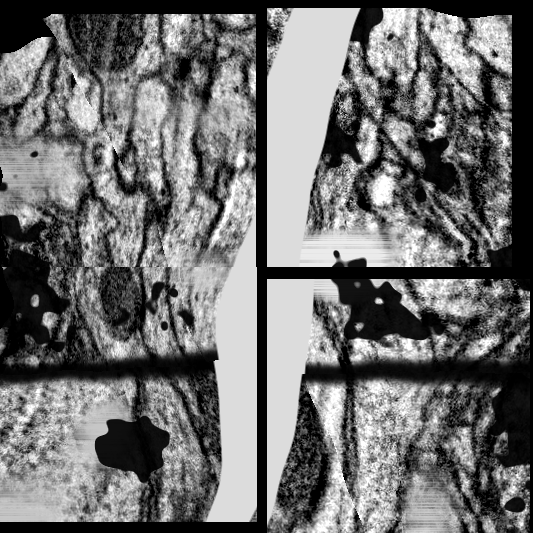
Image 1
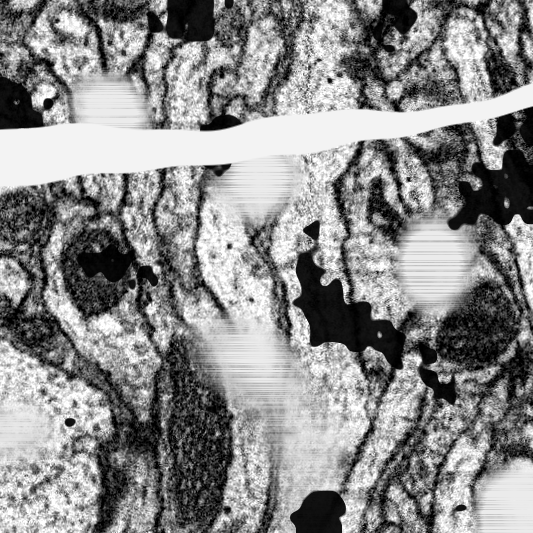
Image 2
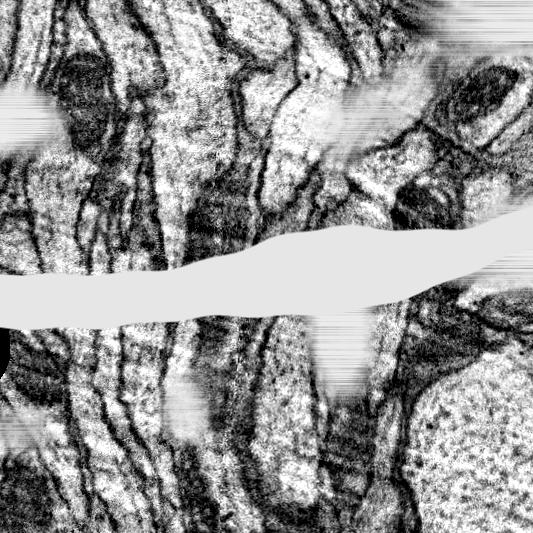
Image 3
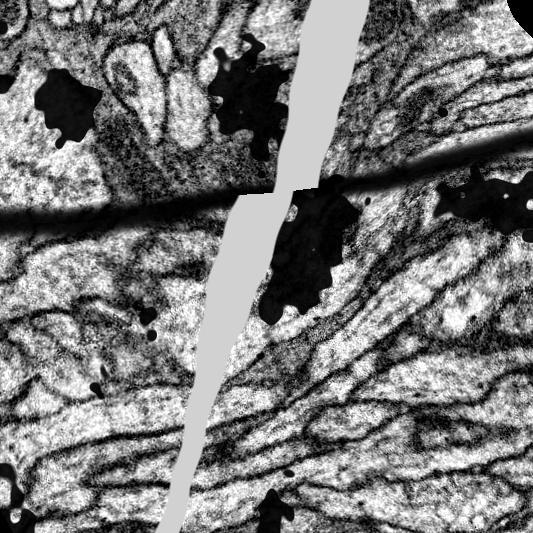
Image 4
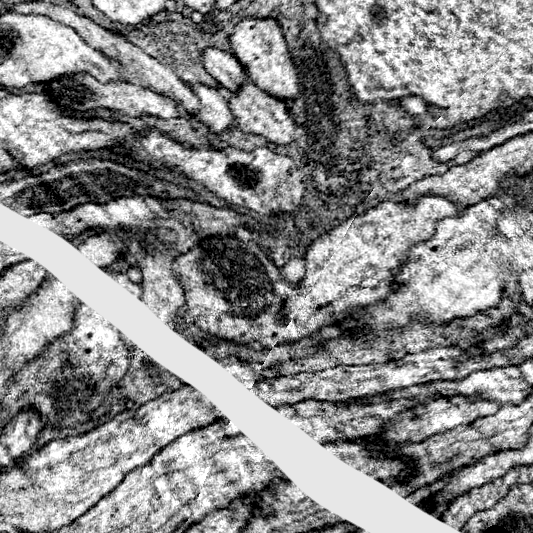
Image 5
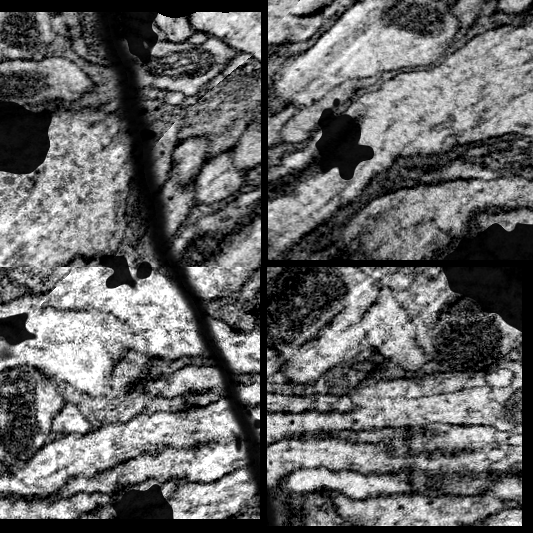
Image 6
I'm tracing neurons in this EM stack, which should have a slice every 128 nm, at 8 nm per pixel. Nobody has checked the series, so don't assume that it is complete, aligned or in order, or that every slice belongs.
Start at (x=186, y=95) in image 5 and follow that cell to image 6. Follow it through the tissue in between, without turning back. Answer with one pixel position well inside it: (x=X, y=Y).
(x=251, y=150)

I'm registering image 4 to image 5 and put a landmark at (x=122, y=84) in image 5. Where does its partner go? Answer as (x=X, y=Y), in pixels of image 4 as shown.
(x=266, y=20)

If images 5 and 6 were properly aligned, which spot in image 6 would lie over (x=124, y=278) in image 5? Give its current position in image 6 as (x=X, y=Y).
(x=407, y=272)

